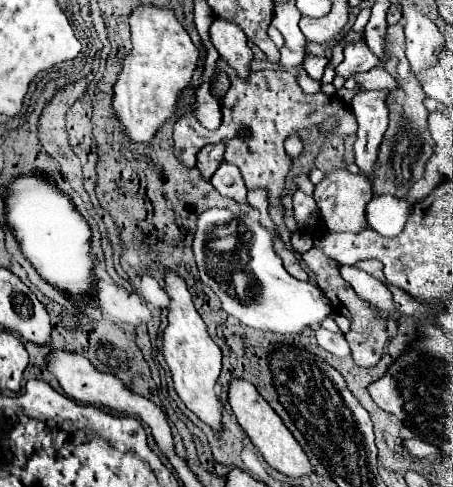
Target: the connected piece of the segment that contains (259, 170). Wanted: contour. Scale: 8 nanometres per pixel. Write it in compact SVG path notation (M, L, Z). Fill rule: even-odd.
M219 60L215 66L215 74L227 72L231 78L231 88L227 90L225 98L221 98L221 112L223 112L223 122L219 130L211 132L195 120L193 114L183 116L175 124L173 140L175 140L175 154L185 166L195 166L197 152L205 144L215 144L219 140L225 140L225 162L235 164L245 180L247 190L253 188L267 188L269 190L269 204L281 206L281 190L285 184L287 170L291 166L291 158L285 154L283 142L289 134L299 132L303 128L313 128L319 126L327 116L335 116L339 120L339 126L333 130L333 134L345 138L349 134L357 132L357 122L353 116L353 110L349 104L345 104L337 96L325 96L323 92L309 96L301 90L297 84L295 76L283 70L261 70L261 72L251 72L247 80L237 78L237 74L223 62ZM241 128L247 128L251 132L249 136L241 136Z

